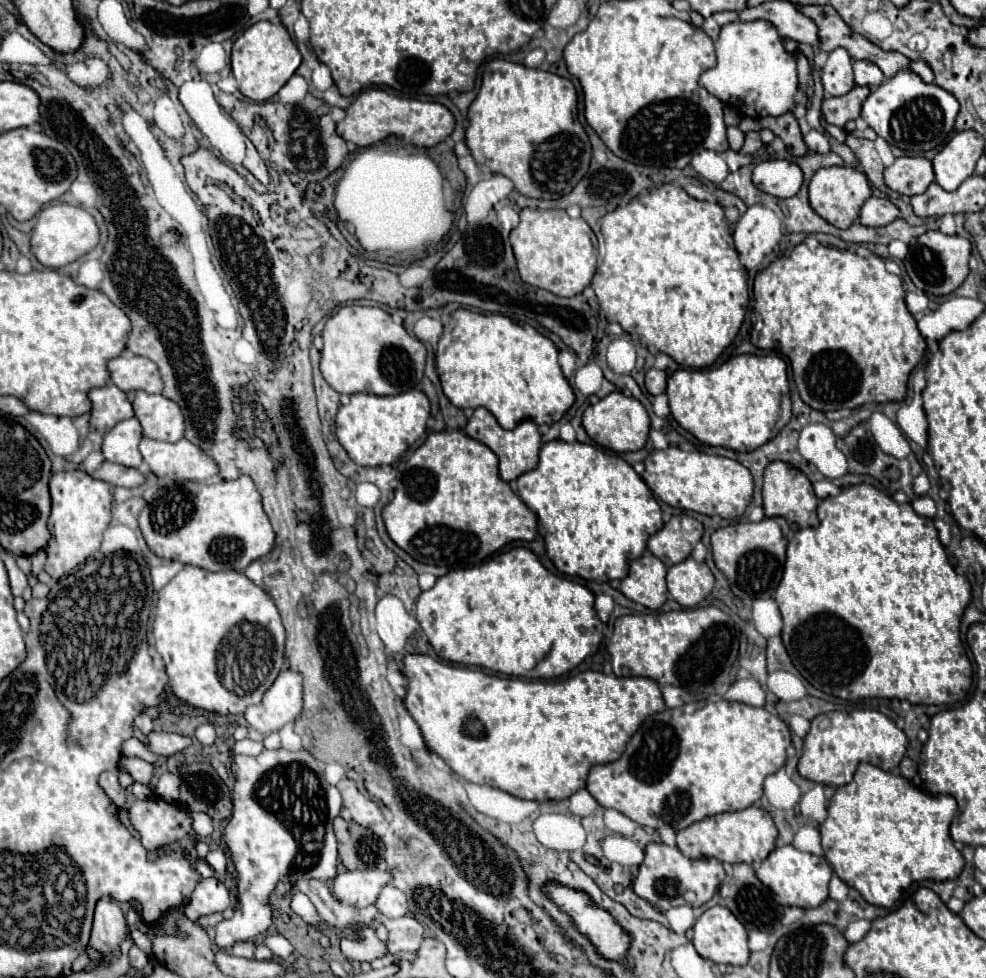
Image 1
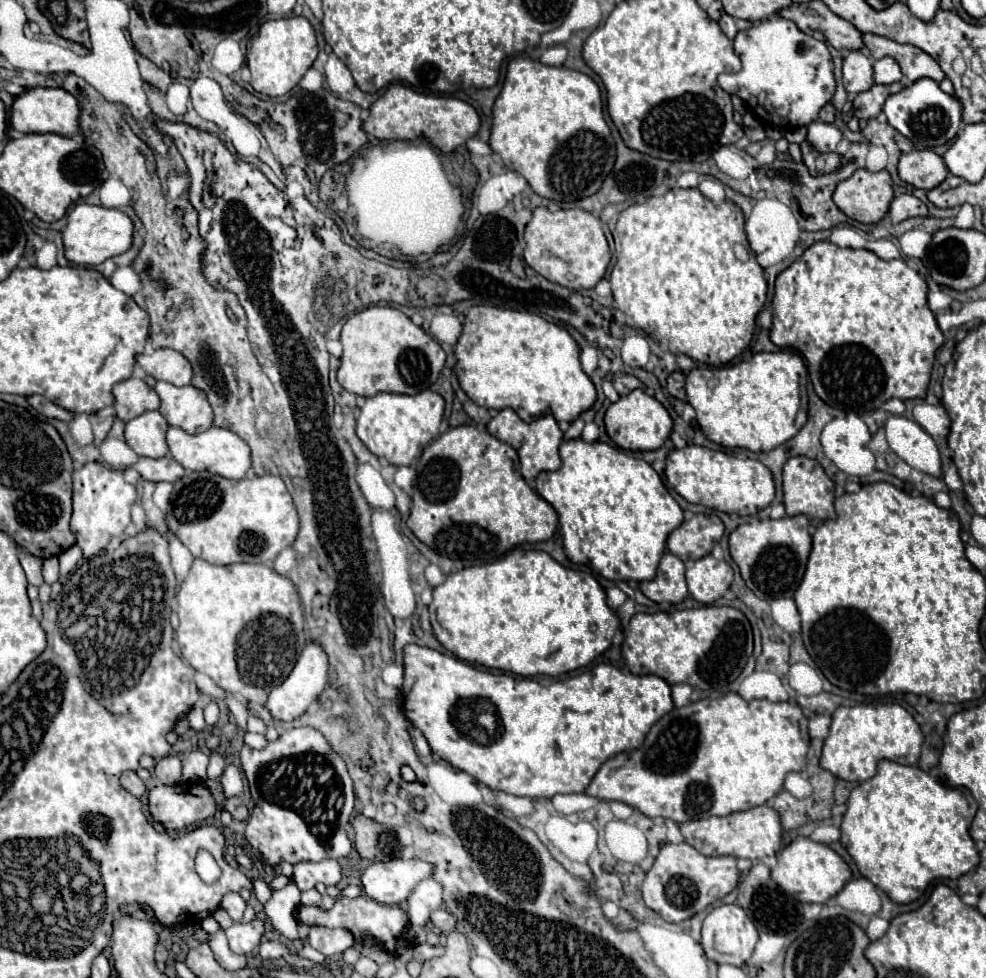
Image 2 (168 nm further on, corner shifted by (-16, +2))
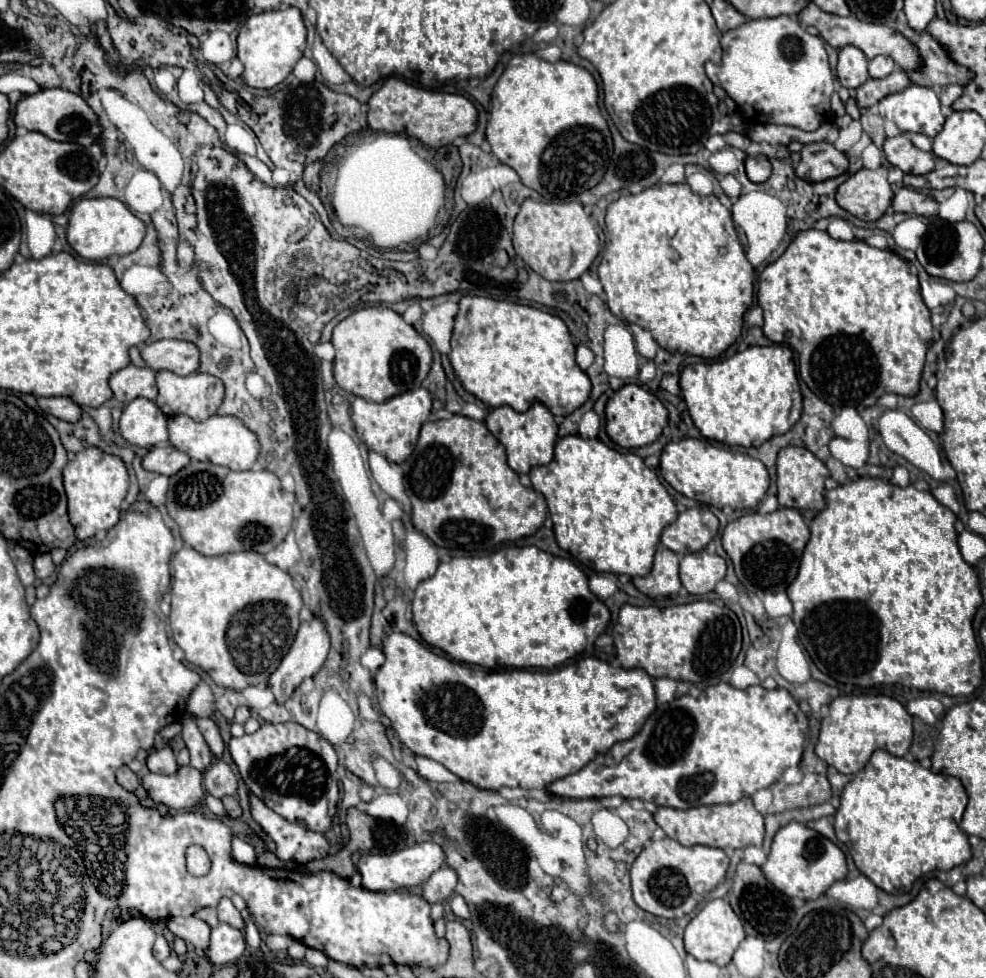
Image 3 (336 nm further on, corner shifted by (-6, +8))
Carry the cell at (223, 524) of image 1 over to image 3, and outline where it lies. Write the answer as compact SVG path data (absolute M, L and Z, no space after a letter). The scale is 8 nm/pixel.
M192 461L172 475L166 495L168 515L178 523L180 537L202 555L272 551L292 529L294 503L294 493L284 491L280 479L272 471L232 471L200 461Z

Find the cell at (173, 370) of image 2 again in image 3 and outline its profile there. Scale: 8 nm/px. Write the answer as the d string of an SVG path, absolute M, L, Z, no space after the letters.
M162 339L142 347L142 357L148 367L160 371L168 369L176 375L190 375L200 365L200 351L190 341Z

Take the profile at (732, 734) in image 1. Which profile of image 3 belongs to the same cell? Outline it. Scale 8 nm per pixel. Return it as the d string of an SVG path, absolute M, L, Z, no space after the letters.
M718 683L706 687L700 697L682 695L668 705L658 707L646 719L638 735L616 743L608 753L598 755L578 773L552 781L546 785L546 791L568 799L594 799L612 795L626 799L636 797L674 809L736 803L742 797L752 797L758 789L770 787L780 779L784 769L796 767L800 763L806 727L806 715L800 711L798 703L786 689L764 689L760 685L752 685L748 693L732 687L730 683Z

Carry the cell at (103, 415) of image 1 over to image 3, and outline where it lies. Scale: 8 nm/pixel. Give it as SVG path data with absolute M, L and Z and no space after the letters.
M130 363L110 377L110 389L114 391L114 397L124 401L126 405L136 397L156 399L156 371Z

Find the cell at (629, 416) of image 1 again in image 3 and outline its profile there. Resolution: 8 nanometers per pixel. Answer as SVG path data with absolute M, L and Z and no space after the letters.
M624 385L614 393L614 397L606 405L606 433L614 443L626 449L646 447L654 443L662 435L666 423L668 423L668 409L660 403L658 397L654 397L640 385Z

